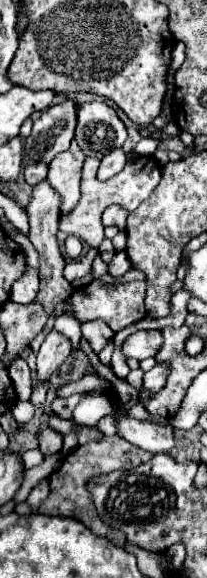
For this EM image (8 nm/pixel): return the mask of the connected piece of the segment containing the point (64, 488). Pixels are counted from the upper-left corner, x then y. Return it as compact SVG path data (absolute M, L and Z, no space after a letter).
M103 437L101 441L93 441L93 443L85 443L85 445L79 445L77 449L73 449L67 459L49 475L49 497L39 505L37 513L41 515L57 515L57 517L71 517L71 519L77 519L81 521L85 527L89 527L89 531L93 531L97 537L105 537L109 539L113 545L119 545L123 547L125 545L125 535L117 529L111 529L107 525L101 523L101 519L97 517L95 513L95 507L93 507L93 501L89 497L89 491L87 491L87 479L91 475L97 475L97 473L109 473L109 471L117 471L117 469L133 469L141 463L145 463L147 459L151 459L153 455L147 453L147 451L141 451L139 447L127 443L125 439L121 437Z

